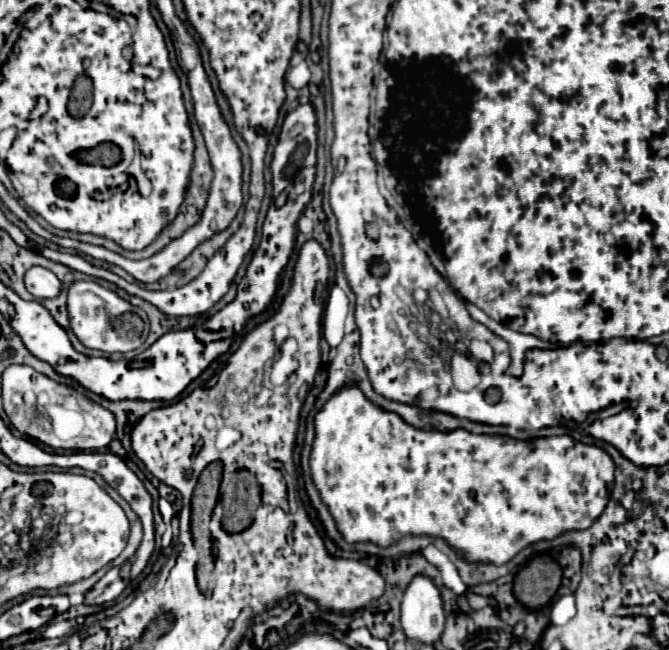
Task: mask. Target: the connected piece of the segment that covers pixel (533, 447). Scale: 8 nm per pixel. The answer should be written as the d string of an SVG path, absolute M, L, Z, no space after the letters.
M351 386L347 390L339 390L315 416L315 442L309 458L311 476L313 482L323 498L323 502L329 506L339 532L347 542L375 542L379 546L389 546L397 538L405 534L427 534L427 536L439 536L445 538L459 554L463 554L469 562L495 562L505 564L509 562L519 550L523 550L527 544L533 544L537 540L553 540L565 530L583 530L595 522L601 512L607 506L609 494L613 490L613 472L615 464L607 452L603 452L597 446L589 446L583 442L573 440L571 436L551 436L551 438L537 438L537 440L513 440L509 436L475 436L467 430L453 430L453 432L425 432L419 428L409 426L403 422L397 414L379 410L379 406L371 404L363 392L357 386Z

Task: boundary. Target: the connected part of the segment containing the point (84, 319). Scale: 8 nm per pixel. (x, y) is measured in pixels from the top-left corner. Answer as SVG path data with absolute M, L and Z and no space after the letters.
M75 282L69 288L67 310L71 330L87 346L103 352L129 352L139 348L149 334L147 314L97 282Z

